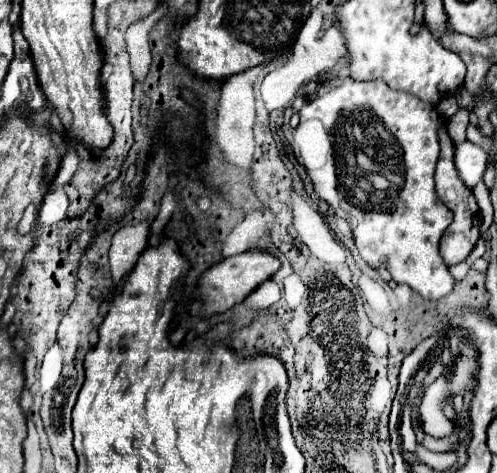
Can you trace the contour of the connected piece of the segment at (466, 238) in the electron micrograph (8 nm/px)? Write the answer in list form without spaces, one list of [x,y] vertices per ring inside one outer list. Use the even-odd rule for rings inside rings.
[[[441,124],[439,128],[439,144],[441,144],[441,156],[439,156],[439,162],[437,162],[437,172],[435,172],[435,184],[437,184],[437,194],[441,200],[445,200],[445,204],[449,206],[449,210],[455,214],[453,222],[449,224],[447,232],[443,234],[441,238],[441,256],[445,260],[447,266],[453,266],[453,264],[459,264],[463,262],[469,252],[473,250],[477,238],[479,238],[479,226],[481,226],[481,216],[479,216],[479,208],[477,208],[477,202],[475,202],[475,196],[471,192],[469,186],[465,186],[465,182],[459,178],[457,170],[455,170],[455,162],[453,162],[453,156],[455,156],[455,144],[453,140],[449,138],[447,134],[447,128],[445,124]]]

